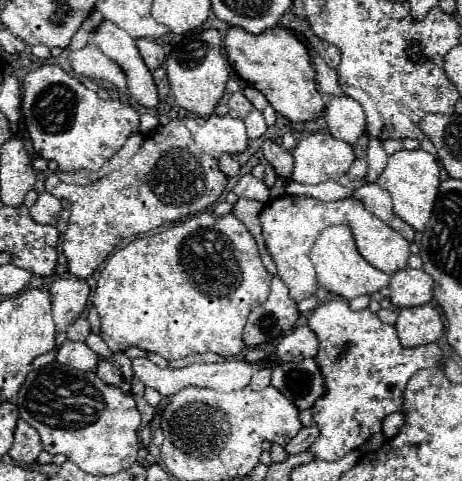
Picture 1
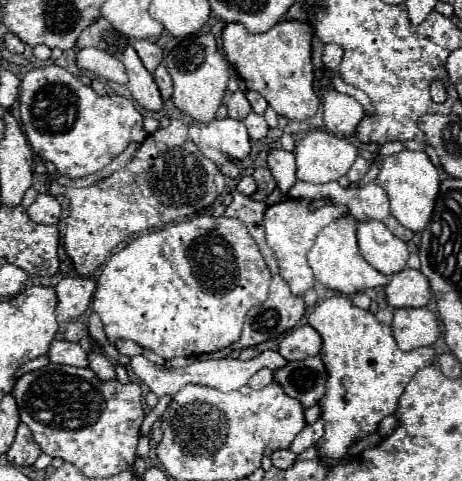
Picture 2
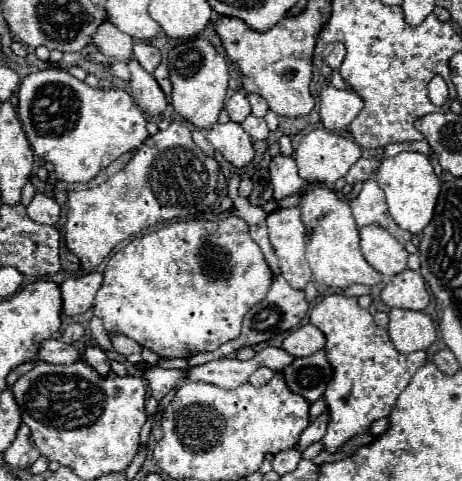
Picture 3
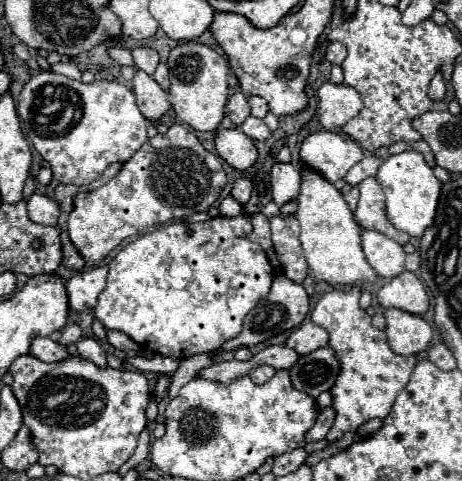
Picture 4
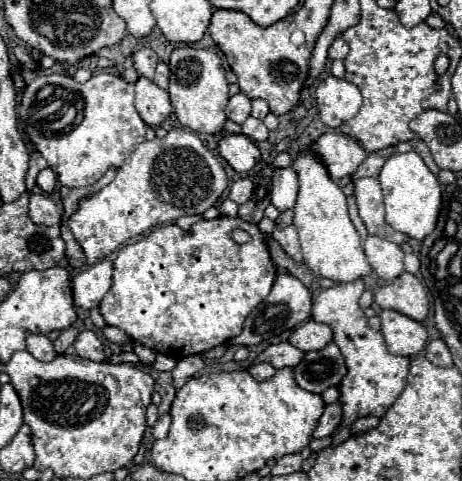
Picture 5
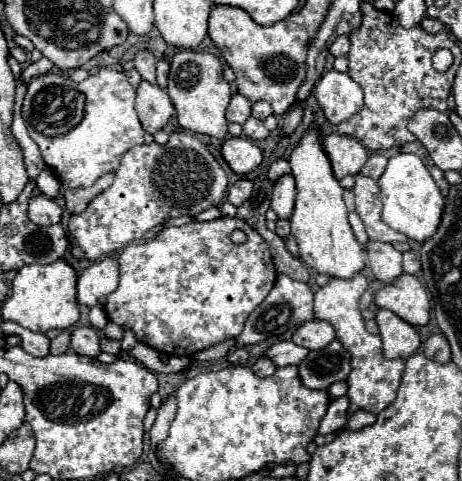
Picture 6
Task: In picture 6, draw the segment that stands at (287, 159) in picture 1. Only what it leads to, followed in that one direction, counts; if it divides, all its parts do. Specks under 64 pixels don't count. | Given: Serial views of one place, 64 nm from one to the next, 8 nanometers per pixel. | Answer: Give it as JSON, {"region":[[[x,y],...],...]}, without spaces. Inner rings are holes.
{"region":[[[284,174],[274,184],[272,194],[272,210],[278,214],[278,218],[290,218],[294,210],[294,198],[296,198],[296,182],[292,174]]]}

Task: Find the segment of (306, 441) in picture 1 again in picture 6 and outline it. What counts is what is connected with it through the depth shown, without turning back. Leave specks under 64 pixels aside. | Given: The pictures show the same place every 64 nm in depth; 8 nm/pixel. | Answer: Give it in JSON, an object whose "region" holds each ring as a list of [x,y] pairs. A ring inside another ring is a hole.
{"region":[[[346,396],[332,400],[326,416],[320,422],[318,434],[332,434],[332,432],[342,430],[346,426],[346,410],[348,410],[348,398]]]}

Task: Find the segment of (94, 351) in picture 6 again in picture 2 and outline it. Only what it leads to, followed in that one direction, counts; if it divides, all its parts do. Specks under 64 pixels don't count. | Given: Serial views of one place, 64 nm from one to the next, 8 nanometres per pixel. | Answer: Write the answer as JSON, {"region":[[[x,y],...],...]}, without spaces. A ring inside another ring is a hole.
{"region":[[[90,352],[88,360],[90,360],[90,370],[96,372],[96,376],[98,376],[100,380],[108,382],[108,380],[114,380],[114,378],[116,378],[114,364],[110,364],[110,360],[108,360],[104,354],[100,354],[100,352]]]}

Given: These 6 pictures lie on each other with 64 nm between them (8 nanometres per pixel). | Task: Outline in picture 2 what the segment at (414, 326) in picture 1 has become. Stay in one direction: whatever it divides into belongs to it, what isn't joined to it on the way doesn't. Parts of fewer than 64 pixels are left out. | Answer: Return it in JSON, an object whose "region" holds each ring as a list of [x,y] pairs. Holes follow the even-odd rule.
{"region":[[[398,308],[394,312],[392,332],[398,348],[408,352],[420,346],[430,346],[440,336],[440,324],[428,308]]]}

